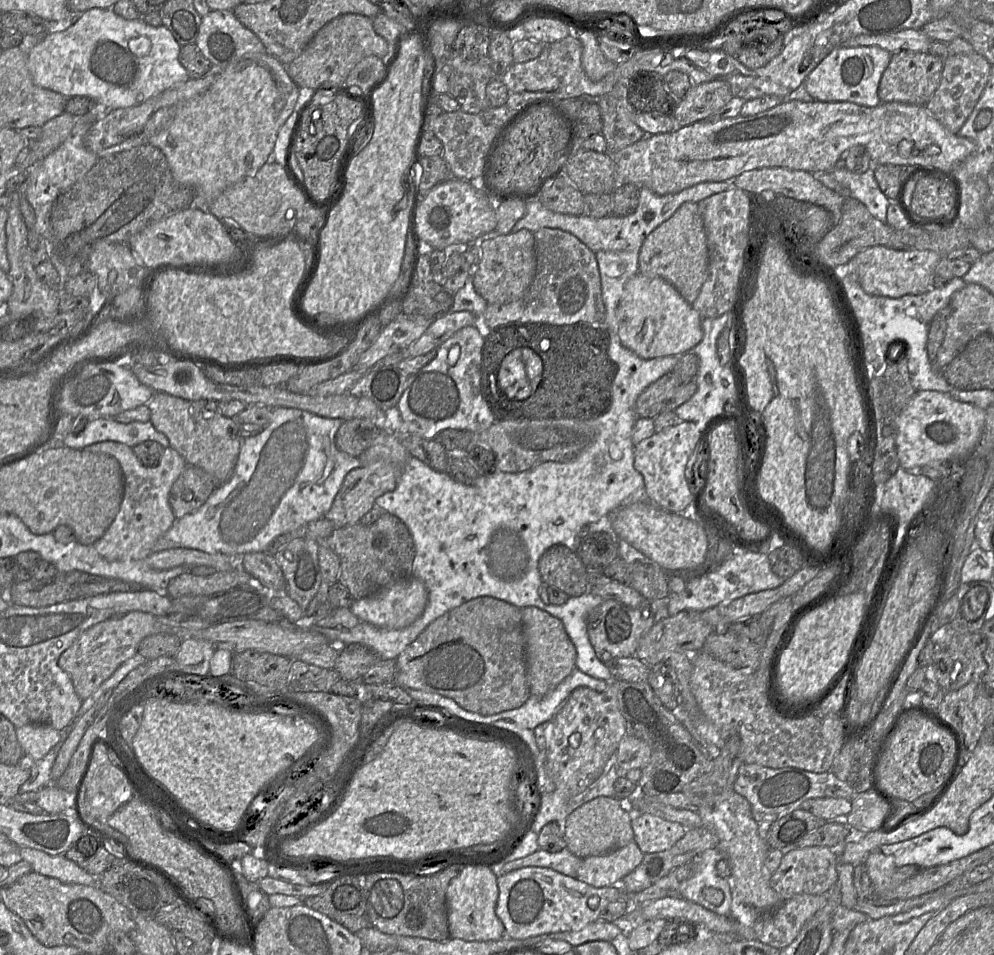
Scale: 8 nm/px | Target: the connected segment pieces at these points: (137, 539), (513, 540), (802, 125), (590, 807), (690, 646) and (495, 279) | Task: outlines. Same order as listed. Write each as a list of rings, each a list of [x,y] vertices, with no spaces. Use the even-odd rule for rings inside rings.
[[[103,441],[87,447],[86,451],[114,457],[120,464],[124,480],[124,494],[120,510],[105,534],[93,544],[96,551],[108,561],[146,559],[152,546],[173,525],[176,517],[169,503],[174,482],[188,466],[178,451],[169,446],[156,466],[144,465],[133,448],[120,442]]]
[[[598,251],[595,254],[601,277],[602,299],[606,308],[605,326],[609,333],[609,357],[616,365],[616,376],[612,384],[612,400],[608,410],[592,421],[583,422],[593,431],[592,443],[570,462],[548,461],[518,473],[495,470],[492,473],[485,473],[473,485],[459,483],[449,474],[438,472],[419,459],[410,457],[404,466],[395,490],[378,497],[375,504],[385,512],[399,518],[410,531],[415,545],[412,577],[424,583],[428,591],[427,607],[420,618],[401,629],[380,628],[364,622],[360,622],[352,629],[315,629],[324,634],[330,643],[337,647],[359,644],[371,650],[379,659],[396,660],[399,654],[433,620],[473,598],[491,596],[509,602],[520,609],[537,607],[560,619],[575,646],[576,667],[593,678],[606,682],[613,681],[613,676],[607,666],[596,656],[586,628],[588,614],[604,600],[587,591],[580,596],[570,597],[562,605],[543,603],[539,596],[542,578],[538,570],[538,561],[548,548],[557,544],[569,543],[582,527],[598,522],[604,516],[612,515],[621,507],[625,499],[637,490],[644,488],[643,476],[634,468],[635,445],[632,443],[632,431],[639,418],[636,412],[636,401],[649,385],[671,372],[682,356],[670,355],[643,359],[621,343],[617,309],[625,284],[639,273],[639,252]],[[613,442],[622,451],[622,458],[619,460],[611,458],[609,446]]]
[[[788,101],[783,102],[769,110],[751,116],[738,116],[735,118],[721,119],[718,121],[698,121],[693,124],[681,127],[669,133],[646,135],[640,141],[621,149],[612,154],[616,165],[616,187],[626,183],[632,183],[639,188],[646,187],[658,195],[674,194],[689,188],[701,182],[721,182],[735,179],[741,173],[758,168],[781,167],[792,170],[802,170],[810,173],[813,172],[830,172],[835,169],[835,165],[846,151],[851,147],[864,146],[870,154],[872,164],[874,165],[900,165],[909,166],[908,168],[918,168],[919,166],[934,166],[944,170],[950,170],[975,150],[975,144],[972,140],[962,137],[959,134],[953,134],[946,129],[932,114],[926,106],[907,104],[901,102],[881,102],[876,107],[866,107],[851,102],[802,102]]]
[[[600,796],[575,809],[565,821],[567,848],[577,857],[599,856],[628,845],[634,840],[633,811],[616,797]]]
[[[681,611],[675,616],[669,616],[655,623],[640,639],[635,656],[648,666],[654,666],[666,661],[676,652],[699,652],[708,636],[716,630],[704,621],[701,612]]]
[[[521,229],[509,234],[493,233],[479,240],[480,260],[472,275],[475,290],[488,304],[505,304],[524,295],[536,273],[533,232]]]

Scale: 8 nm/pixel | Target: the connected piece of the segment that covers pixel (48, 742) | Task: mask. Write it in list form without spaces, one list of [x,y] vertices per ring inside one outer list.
[[[28,724],[16,728],[18,742],[28,760],[37,761],[62,740],[62,732],[45,724]]]

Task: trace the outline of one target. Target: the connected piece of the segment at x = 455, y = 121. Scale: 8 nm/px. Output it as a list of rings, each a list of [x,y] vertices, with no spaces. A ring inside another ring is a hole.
[[[462,110],[443,112],[435,118],[428,118],[427,129],[443,145],[442,157],[448,164],[452,176],[460,180],[477,182],[481,175],[483,160],[497,133],[497,127],[486,124],[479,114],[470,114]]]

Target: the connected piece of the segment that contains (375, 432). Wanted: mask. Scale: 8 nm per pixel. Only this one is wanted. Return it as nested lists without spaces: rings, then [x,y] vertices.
[[[349,419],[342,422],[335,442],[340,451],[359,458],[380,434],[381,430],[369,419]]]

